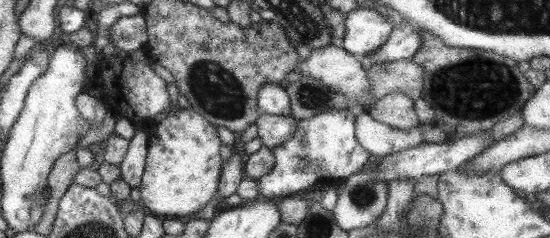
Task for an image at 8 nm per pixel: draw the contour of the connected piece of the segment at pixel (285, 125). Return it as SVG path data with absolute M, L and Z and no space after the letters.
M260 112L254 123L261 145L269 149L291 139L296 129L296 123L291 115L280 116Z

